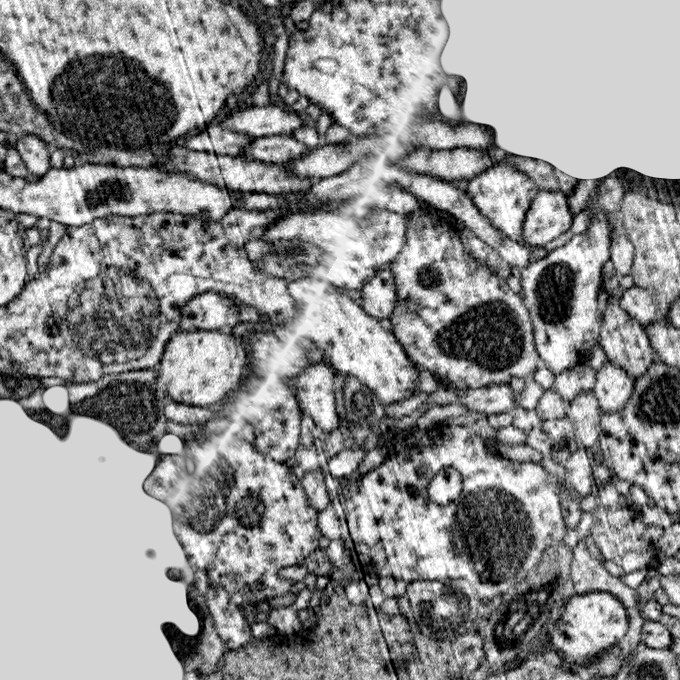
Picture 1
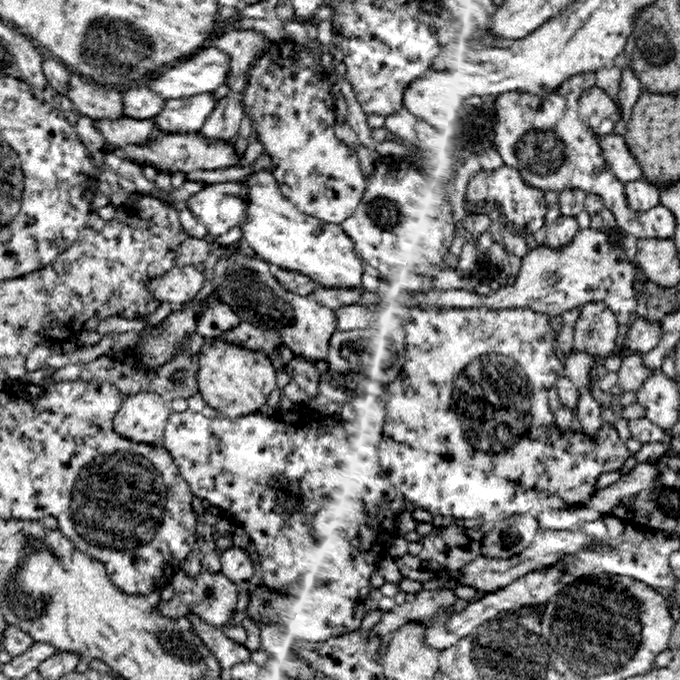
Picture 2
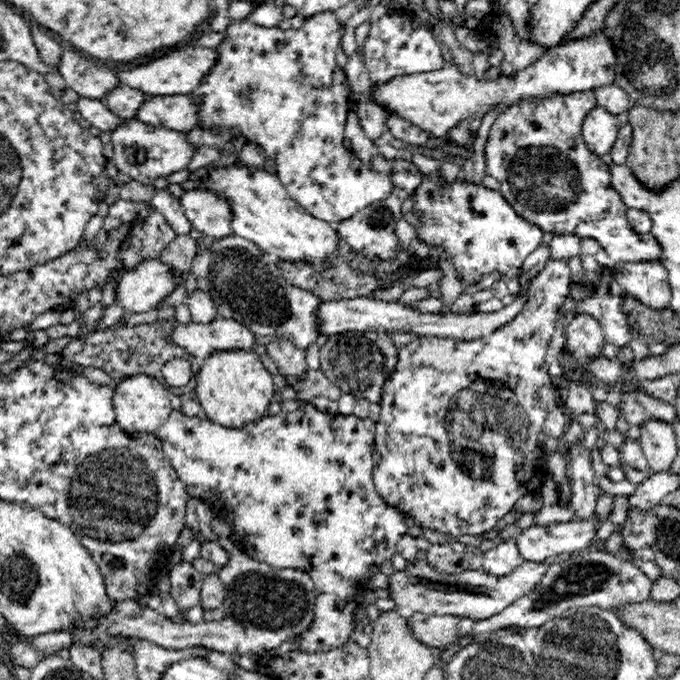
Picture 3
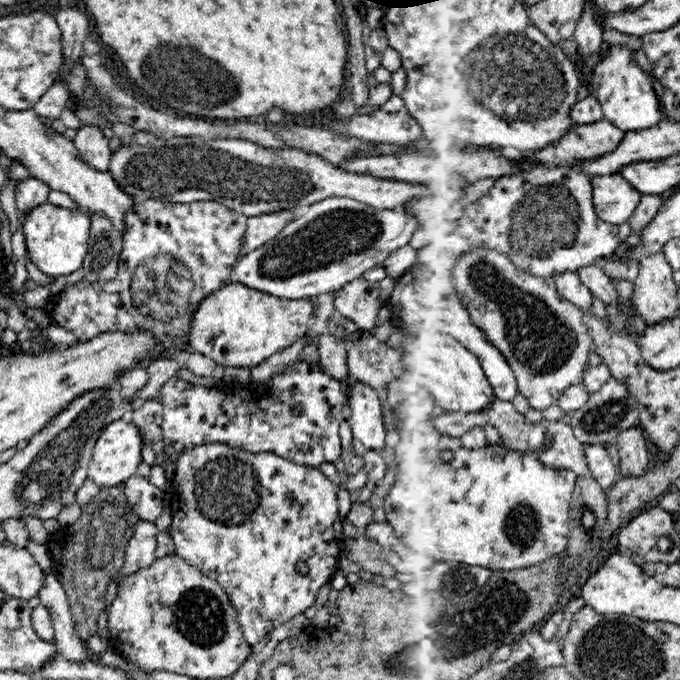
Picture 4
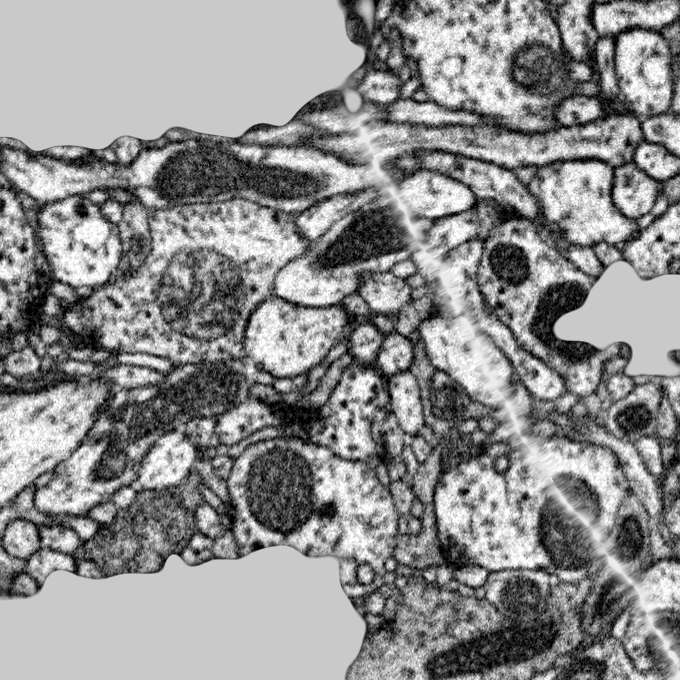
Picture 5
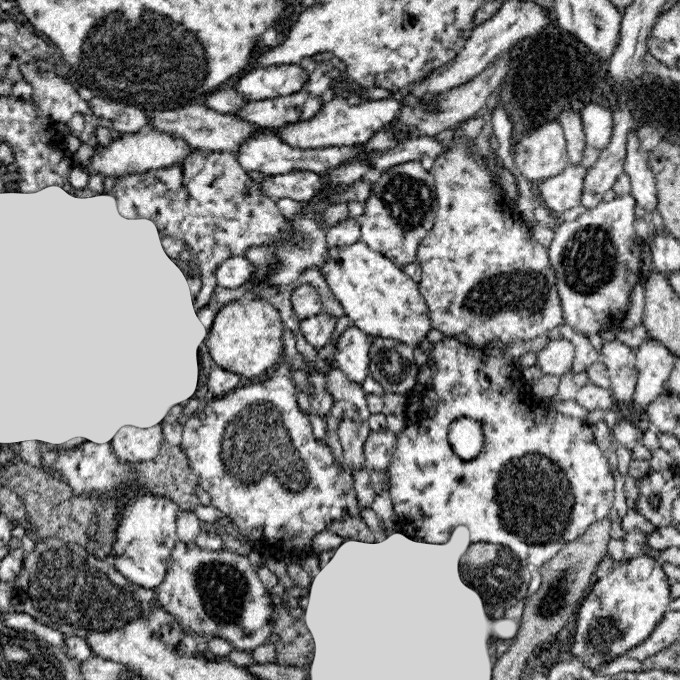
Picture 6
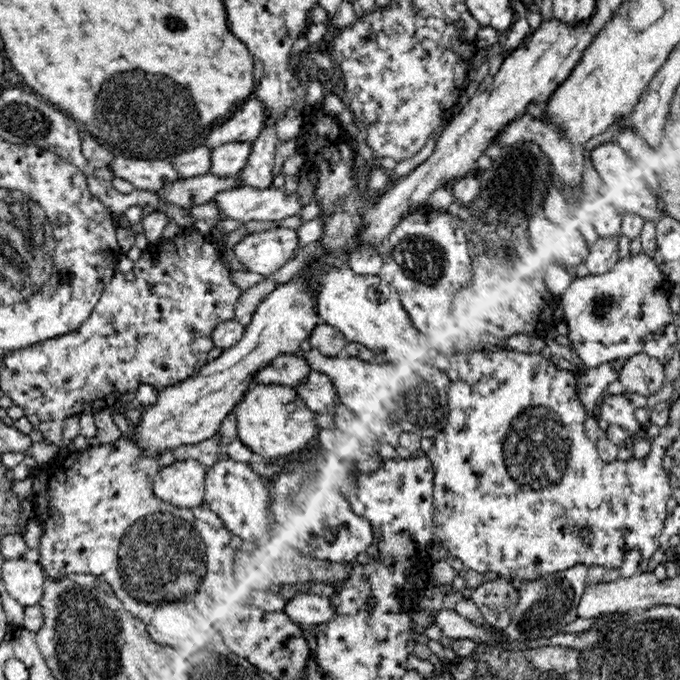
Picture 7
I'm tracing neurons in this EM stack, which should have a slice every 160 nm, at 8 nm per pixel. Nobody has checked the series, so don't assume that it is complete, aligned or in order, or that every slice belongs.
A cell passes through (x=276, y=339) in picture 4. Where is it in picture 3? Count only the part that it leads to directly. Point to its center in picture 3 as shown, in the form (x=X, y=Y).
(x=233, y=388)

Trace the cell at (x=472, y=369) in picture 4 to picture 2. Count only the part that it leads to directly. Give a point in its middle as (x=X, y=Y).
(x=279, y=233)

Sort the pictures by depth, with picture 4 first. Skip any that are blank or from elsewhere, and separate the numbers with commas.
4, 5, 1, 6, 7, 2, 3

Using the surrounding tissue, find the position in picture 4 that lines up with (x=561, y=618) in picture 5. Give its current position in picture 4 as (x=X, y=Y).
(x=506, y=611)

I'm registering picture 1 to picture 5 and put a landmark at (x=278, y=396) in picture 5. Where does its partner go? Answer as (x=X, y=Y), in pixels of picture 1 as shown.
(x=192, y=418)

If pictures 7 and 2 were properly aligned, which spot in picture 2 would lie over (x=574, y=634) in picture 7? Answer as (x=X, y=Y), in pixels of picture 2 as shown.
(x=522, y=588)

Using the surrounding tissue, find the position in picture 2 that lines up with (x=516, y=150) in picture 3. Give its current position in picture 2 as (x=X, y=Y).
(x=512, y=124)

